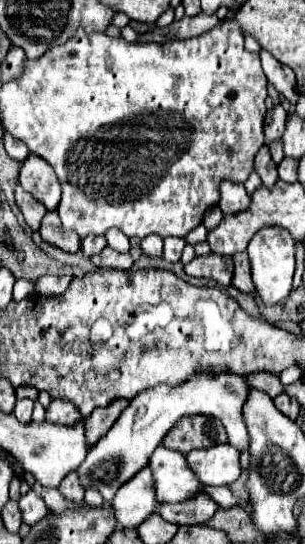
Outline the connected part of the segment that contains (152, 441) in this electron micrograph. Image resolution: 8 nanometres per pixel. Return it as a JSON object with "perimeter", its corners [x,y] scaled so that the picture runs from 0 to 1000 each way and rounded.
{"perimeter":[[[659,680],[646,688],[626,688],[626,695],[587,710],[521,706],[456,721],[436,735],[423,735],[423,746],[397,757],[364,790],[305,820],[305,827],[292,827],[279,849],[259,857],[259,879],[272,893],[311,893],[311,901],[325,901],[344,919],[370,919],[390,893],[430,882],[456,864],[482,857],[482,842],[528,816],[534,798],[600,765],[672,761],[718,768],[744,790],[751,816],[764,816],[784,827],[810,827],[816,798],[797,772],[797,743],[810,735],[816,717],[823,710],[810,688],[705,688],[685,680]]]}

